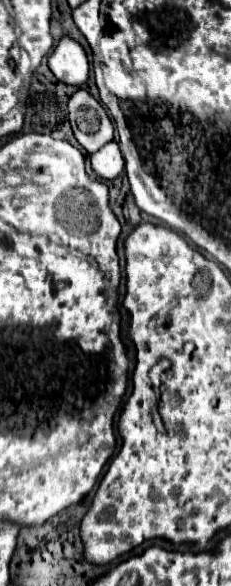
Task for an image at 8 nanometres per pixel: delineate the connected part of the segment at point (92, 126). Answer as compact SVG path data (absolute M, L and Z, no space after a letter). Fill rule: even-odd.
M76 90L68 100L68 118L76 140L86 152L96 152L114 136L114 126L102 104L86 90Z

